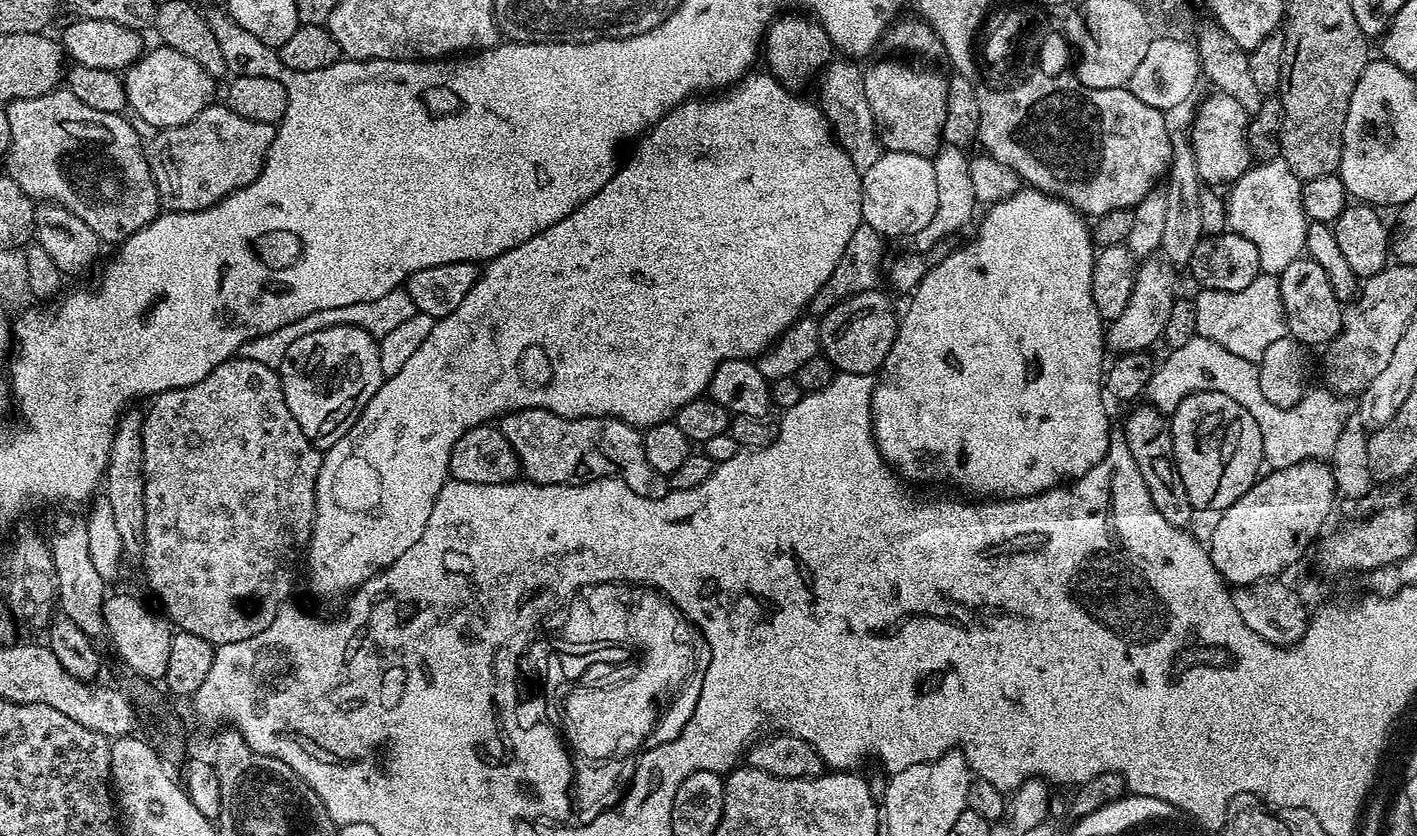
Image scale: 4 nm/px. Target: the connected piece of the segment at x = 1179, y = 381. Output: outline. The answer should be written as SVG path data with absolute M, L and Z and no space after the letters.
M1197 335L1186 346L1178 346L1167 353L1164 365L1153 371L1146 389L1147 399L1153 408L1165 414L1171 414L1186 398L1195 392L1221 392L1226 398L1234 398L1238 406L1250 410L1264 435L1264 454L1269 469L1294 466L1307 460L1324 460L1331 457L1335 443L1342 434L1350 408L1339 395L1333 394L1327 387L1321 386L1305 391L1301 400L1289 409L1274 406L1262 394L1259 370L1255 363L1232 354L1229 350Z

